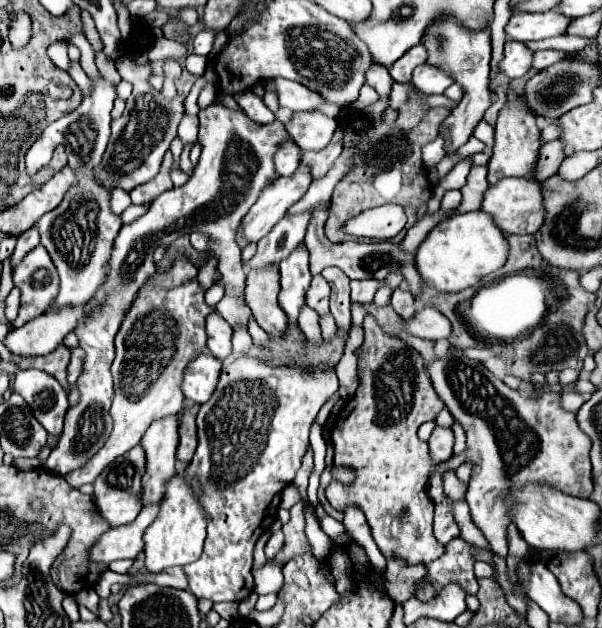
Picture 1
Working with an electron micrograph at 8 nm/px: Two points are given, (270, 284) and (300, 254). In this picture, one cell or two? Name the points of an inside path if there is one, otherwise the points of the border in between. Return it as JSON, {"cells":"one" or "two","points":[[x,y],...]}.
{"cells":"two","points":[[279,264],[279,270],[281,275],[281,291],[278,295],[278,301],[280,302],[282,309],[284,309],[284,311],[287,313],[289,326]]}

